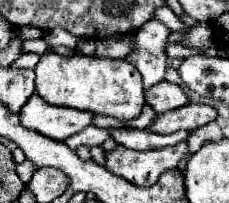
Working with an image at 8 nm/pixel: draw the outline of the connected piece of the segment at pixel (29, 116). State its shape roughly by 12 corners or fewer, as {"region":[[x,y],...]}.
{"region":[[32,94],[20,122],[52,140],[66,140],[92,124],[92,114],[48,106]]}

